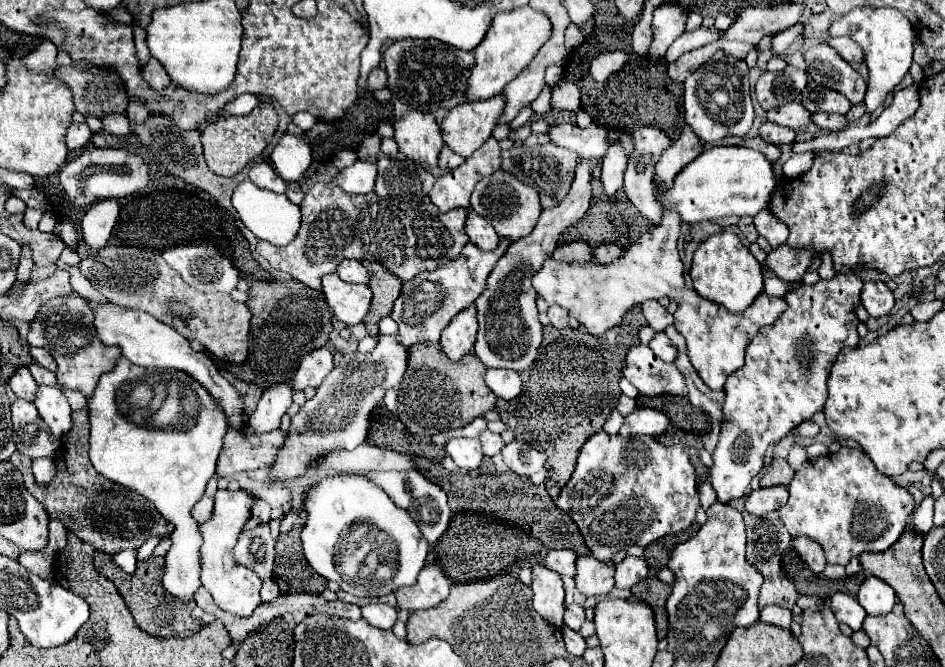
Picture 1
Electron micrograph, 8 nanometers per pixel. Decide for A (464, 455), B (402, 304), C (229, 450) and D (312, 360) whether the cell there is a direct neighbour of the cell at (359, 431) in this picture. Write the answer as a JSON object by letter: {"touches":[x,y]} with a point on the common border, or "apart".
{"A":"apart","B":{"touches":[401,343]},"C":{"touches":[278,451]},"D":{"touches":[326,375]}}

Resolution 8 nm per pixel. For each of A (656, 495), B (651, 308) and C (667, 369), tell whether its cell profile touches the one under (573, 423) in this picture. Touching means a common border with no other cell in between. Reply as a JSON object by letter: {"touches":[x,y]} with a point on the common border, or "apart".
{"A":{"touches":[576,463]},"B":{"touches":[643,314]},"C":{"touches":[625,356]}}

